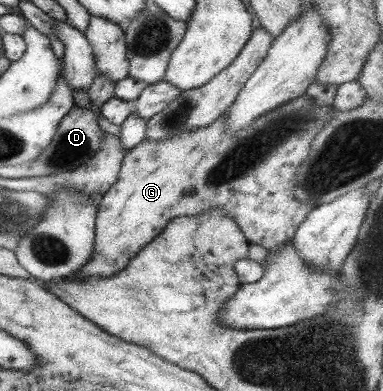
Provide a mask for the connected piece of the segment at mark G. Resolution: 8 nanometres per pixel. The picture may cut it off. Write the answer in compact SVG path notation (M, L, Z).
M306 93L298 96L298 98L285 102L283 105L278 105L274 110L270 110L266 114L262 114L260 118L254 118L250 124L242 126L235 131L231 131L224 122L224 115L216 118L214 122L202 128L190 129L189 131L182 131L181 133L170 135L162 140L148 140L142 139L137 146L125 152L122 159L121 169L118 173L116 182L104 193L99 199L97 206L97 213L95 214L95 237L94 246L92 248L92 255L90 260L70 279L86 280L88 277L109 277L119 270L124 270L124 267L130 262L130 259L135 258L135 255L146 246L157 234L162 232L162 229L167 225L167 222L176 217L195 216L207 212L211 208L219 208L225 216L227 216L244 235L246 242L249 244L258 244L262 248L273 249L277 246L282 246L284 242L290 241L298 225L306 218L306 215L313 209L310 205L303 205L298 202L293 195L293 182L295 174L298 172L298 167L306 160L310 152L311 142L317 136L318 131L322 127L326 127L326 123L332 119L332 106L322 106L316 104Z

